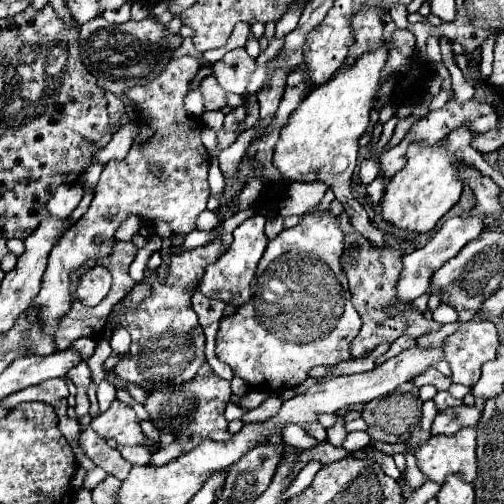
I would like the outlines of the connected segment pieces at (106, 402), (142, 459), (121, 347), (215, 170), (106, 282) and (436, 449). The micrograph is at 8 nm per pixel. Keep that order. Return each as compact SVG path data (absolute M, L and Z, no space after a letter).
M106 380L101 381L97 388L97 400L99 405L99 414L105 412L116 398L116 390L110 386Z
M123 446L121 448L121 456L131 464L139 464L141 466L141 464L149 464L151 452L145 446Z
M117 328L111 336L110 346L112 348L112 354L120 355L123 352L127 352L130 349L131 337L127 334L125 328Z
M211 160L211 166L209 166L209 188L211 188L211 196L221 196L223 190L225 190L225 178L219 170L219 164L217 160Z
M95 266L87 274L83 274L83 278L79 280L77 298L87 306L95 306L107 296L109 288L111 288L109 270L101 268L101 266Z
M463 428L451 436L431 436L415 452L419 470L433 482L445 484L449 474L463 474L467 482L477 474L477 430Z

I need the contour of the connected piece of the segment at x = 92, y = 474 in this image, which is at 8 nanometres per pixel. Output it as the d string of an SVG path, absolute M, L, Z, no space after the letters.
M93 468L93 470L87 470L87 474L85 474L85 480L83 480L83 486L81 488L87 488L87 490L91 490L93 486L97 486L103 478L107 476L107 472L103 472L103 470L99 470L99 468Z

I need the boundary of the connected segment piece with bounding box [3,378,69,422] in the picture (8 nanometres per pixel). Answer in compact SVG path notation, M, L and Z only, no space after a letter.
M51 378L51 380L45 380L41 384L19 390L19 392L7 396L3 402L7 402L9 408L15 408L17 404L31 402L31 400L47 402L47 404L51 404L55 408L59 422L63 422L65 420L65 410L67 410L67 396L69 396L67 380L65 378Z

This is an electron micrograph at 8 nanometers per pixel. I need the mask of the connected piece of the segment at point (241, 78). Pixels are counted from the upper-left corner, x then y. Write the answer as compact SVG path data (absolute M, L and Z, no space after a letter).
M235 48L213 66L203 66L191 81L191 89L195 89L203 78L213 74L225 92L243 96L255 68L257 68L257 60L251 58L245 48Z

